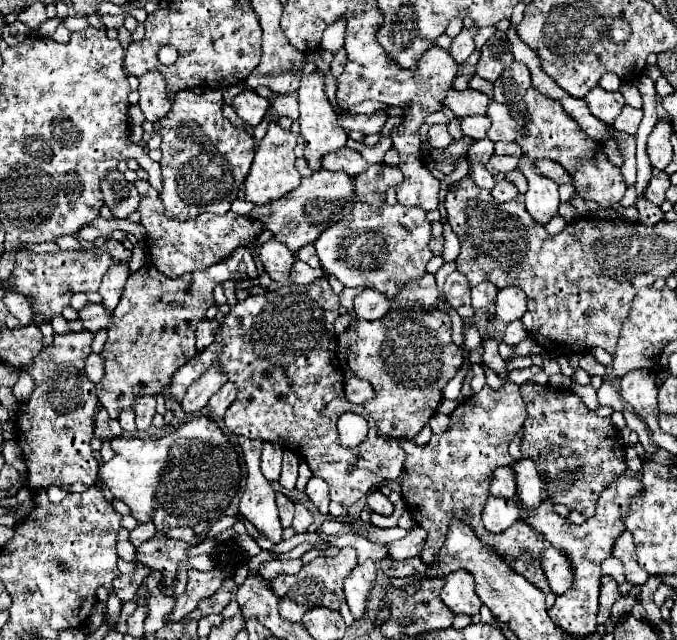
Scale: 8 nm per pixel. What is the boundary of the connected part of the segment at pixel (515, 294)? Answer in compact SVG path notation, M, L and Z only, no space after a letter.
M504 287L496 297L496 317L504 323L522 319L526 311L526 293L520 287Z

